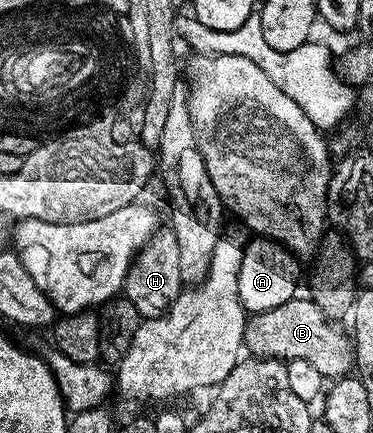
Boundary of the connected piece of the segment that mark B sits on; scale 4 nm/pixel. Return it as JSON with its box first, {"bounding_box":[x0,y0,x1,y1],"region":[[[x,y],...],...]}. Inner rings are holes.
{"bounding_box":[244,297,355,378],"region":[[[295,297],[249,318],[244,326],[244,347],[253,358],[308,360],[323,378],[345,378],[355,366],[355,348],[349,334],[339,327],[327,320],[311,299]]]}

